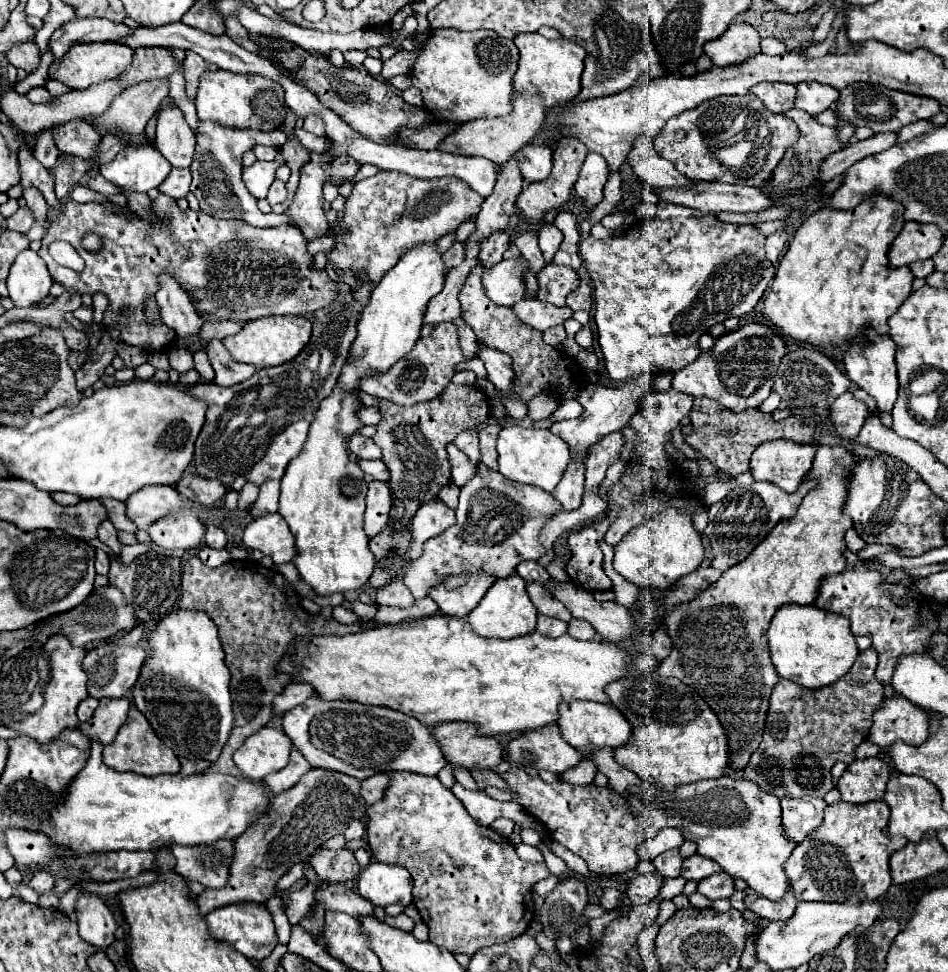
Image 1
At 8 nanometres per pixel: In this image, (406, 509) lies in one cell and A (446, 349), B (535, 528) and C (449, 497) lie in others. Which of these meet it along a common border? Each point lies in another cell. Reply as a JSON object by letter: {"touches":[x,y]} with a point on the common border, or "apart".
{"A":{"touches":[419,401]},"B":{"touches":[458,434]},"C":{"touches":[441,488]}}

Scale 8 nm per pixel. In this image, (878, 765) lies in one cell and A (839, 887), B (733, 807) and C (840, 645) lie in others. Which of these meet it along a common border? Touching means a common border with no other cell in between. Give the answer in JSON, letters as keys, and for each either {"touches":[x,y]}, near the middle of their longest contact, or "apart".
{"A":{"touches":[861,803]},"B":"apart","C":"apart"}

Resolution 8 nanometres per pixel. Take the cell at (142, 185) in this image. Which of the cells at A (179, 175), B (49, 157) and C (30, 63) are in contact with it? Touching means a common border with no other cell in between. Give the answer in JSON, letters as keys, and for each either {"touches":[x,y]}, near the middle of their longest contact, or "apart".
{"A":{"touches":[165,179]},"B":"apart","C":"apart"}

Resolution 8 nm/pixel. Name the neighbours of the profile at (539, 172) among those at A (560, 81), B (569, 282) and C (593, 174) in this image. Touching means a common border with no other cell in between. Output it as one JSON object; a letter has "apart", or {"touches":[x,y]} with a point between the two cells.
{"A":{"touches":[522,147]},"B":"apart","C":"apart"}

